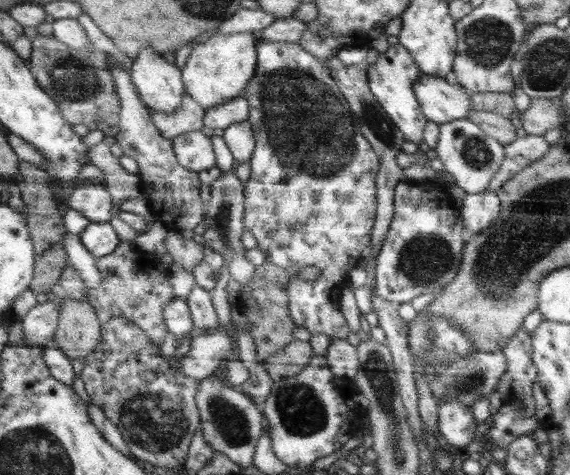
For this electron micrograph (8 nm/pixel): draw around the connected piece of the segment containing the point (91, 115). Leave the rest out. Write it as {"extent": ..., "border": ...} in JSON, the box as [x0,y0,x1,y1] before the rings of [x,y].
{"extent":[30,35,120,136],"border":[[[39,35],[32,41],[30,72],[39,87],[58,105],[63,117],[73,126],[86,125],[91,131],[101,129],[105,136],[119,133],[120,103],[112,80],[106,53],[100,49],[75,49],[55,36]]]}

